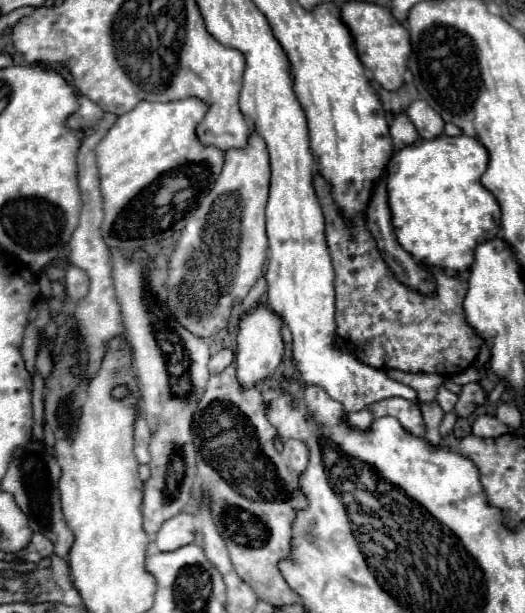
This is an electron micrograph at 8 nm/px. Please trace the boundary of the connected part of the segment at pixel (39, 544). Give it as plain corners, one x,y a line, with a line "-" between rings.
35,532
35,534
33,534
31,544
33,544
33,548
35,548
43,558
53,554
53,544
51,544
51,540
49,540
49,538
45,538
45,536
43,536
43,534
39,534
39,532

